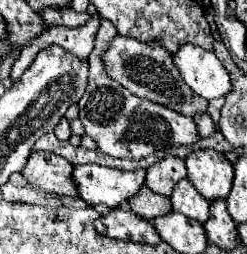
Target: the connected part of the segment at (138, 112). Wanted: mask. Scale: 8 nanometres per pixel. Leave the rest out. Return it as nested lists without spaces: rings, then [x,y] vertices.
[[[101,19],[101,27],[95,39],[95,49],[89,55],[91,69],[89,69],[87,91],[79,101],[79,119],[85,127],[85,133],[97,143],[99,151],[111,157],[123,157],[123,159],[145,159],[153,151],[161,151],[167,147],[183,147],[183,145],[189,147],[197,143],[201,137],[191,117],[185,117],[159,103],[139,99],[119,83],[109,79],[109,75],[105,75],[103,53],[107,51],[109,43],[115,37],[117,37],[117,31],[113,23],[107,19]]]

